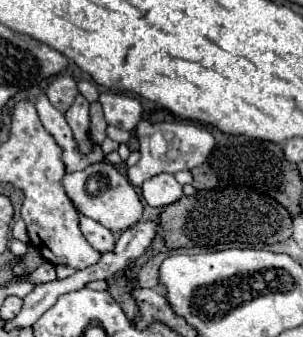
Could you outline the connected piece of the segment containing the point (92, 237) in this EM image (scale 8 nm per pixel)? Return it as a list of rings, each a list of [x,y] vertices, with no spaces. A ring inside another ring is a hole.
[[[80,215],[80,229],[82,229],[84,237],[88,239],[88,243],[96,251],[106,253],[106,251],[110,251],[114,247],[114,235],[106,227],[102,227],[98,221],[92,221],[92,219]]]

